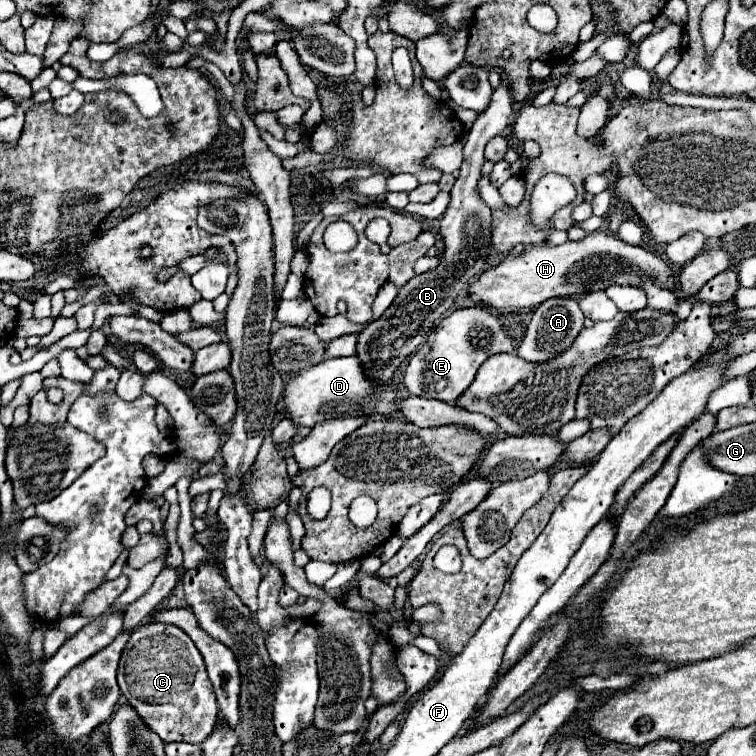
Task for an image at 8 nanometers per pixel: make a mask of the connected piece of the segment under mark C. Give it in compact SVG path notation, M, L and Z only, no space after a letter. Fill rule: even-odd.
M171 624L135 628L121 654L117 682L127 704L163 742L201 744L215 728L219 708L203 656L181 628Z

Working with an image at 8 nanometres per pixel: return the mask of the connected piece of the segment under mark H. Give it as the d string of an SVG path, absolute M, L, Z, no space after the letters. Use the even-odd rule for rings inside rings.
M591 232L581 242L565 242L561 246L529 246L523 254L509 254L501 264L483 272L471 286L469 298L475 304L483 304L495 310L503 308L537 308L549 298L579 296L595 290L605 290L611 284L641 286L643 280L653 278L657 284L677 290L679 272L669 268L657 254L641 246L631 246L609 232Z

